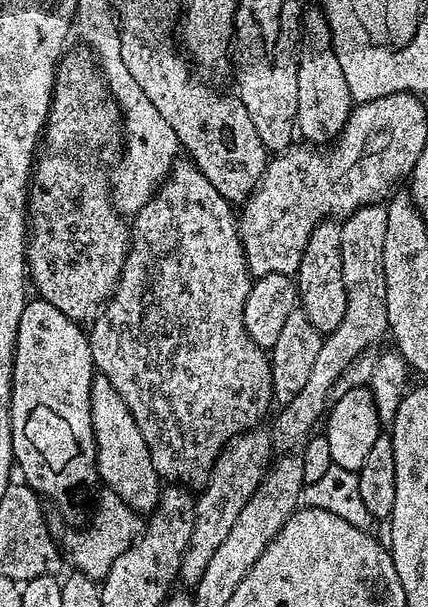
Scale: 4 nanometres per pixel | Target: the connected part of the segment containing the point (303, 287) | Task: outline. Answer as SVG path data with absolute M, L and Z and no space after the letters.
M336 219L324 220L315 230L311 230L311 238L307 238L307 250L303 250L303 258L299 262L299 270L295 274L299 306L307 314L311 326L323 334L328 334L343 322L343 314L347 314L347 290L343 286L343 246L341 245L341 224Z

